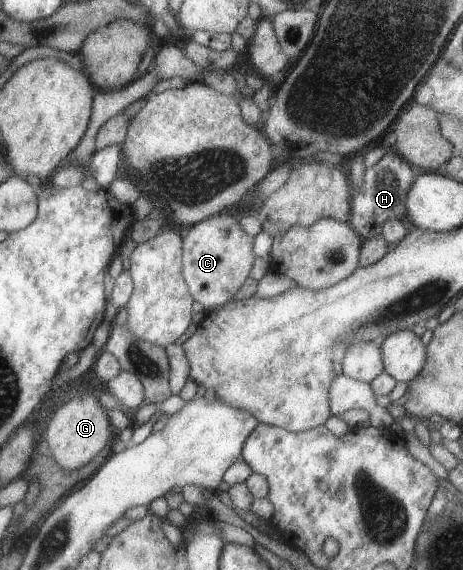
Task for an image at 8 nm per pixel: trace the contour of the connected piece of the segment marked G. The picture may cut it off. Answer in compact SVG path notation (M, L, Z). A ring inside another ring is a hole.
M77 394L53 412L45 426L45 445L42 451L53 461L67 471L73 471L85 466L92 460L101 448L109 442L111 427L106 411L101 408L96 394Z

